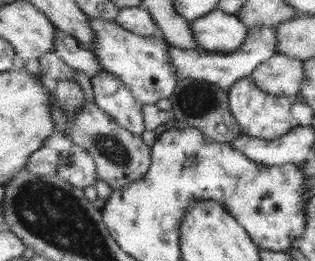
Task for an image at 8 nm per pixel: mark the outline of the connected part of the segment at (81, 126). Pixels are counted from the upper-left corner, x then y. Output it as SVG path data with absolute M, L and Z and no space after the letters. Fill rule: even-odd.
M54 100L54 104L52 104L52 120L54 120L52 122L54 128L58 128L58 130L61 129L64 135L75 145L88 151L88 154L96 161L98 179L101 178L105 180L114 189L129 186L132 182L140 180L140 178L148 172L148 168L150 168L151 164L151 147L142 141L141 134L134 134L126 130L123 126L120 126L109 114L100 110L95 102L86 100L86 102L84 102L84 108L82 108L74 118L68 118L68 116L58 108L58 104L56 104L56 100Z

